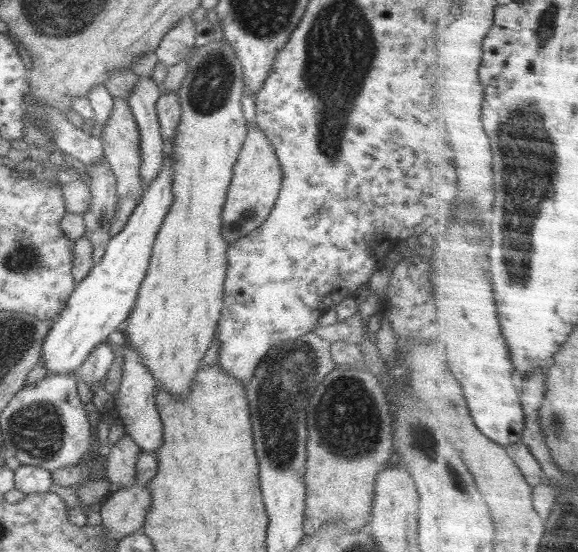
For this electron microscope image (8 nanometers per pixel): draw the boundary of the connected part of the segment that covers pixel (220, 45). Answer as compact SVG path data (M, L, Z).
M215 40L191 51L187 58L188 74L177 90L182 114L173 136L171 189L174 198L158 231L149 268L128 316L126 330L130 344L139 352L157 386L177 399L188 396L202 358L217 332L223 308L226 250L229 246L221 233L222 209L233 177L233 166L248 132L240 103L245 92L243 70L234 48L226 41Z

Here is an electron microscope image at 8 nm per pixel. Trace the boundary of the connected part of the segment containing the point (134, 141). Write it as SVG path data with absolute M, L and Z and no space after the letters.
M113 97L114 106L110 118L105 122L102 129L103 156L116 179L116 190L118 195L117 211L110 227L110 236L116 236L126 224L134 207L142 198L144 192L143 180L139 177L141 159L141 134L134 120L130 105L126 99Z

